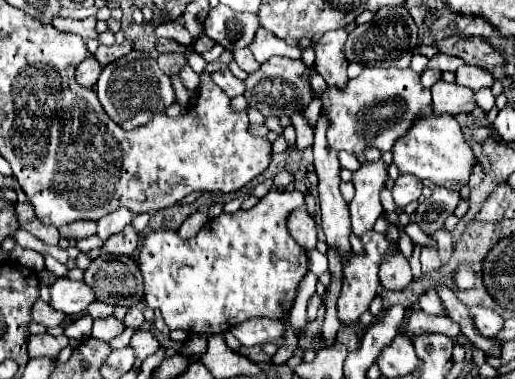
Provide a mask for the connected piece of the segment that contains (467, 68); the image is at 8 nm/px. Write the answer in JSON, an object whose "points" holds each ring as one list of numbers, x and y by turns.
{"points":[[463,65,455,73,455,81,461,83,461,85,467,85,473,91,477,91,481,87,491,87,495,79,487,69,481,69,481,67,475,67,475,65]]}

